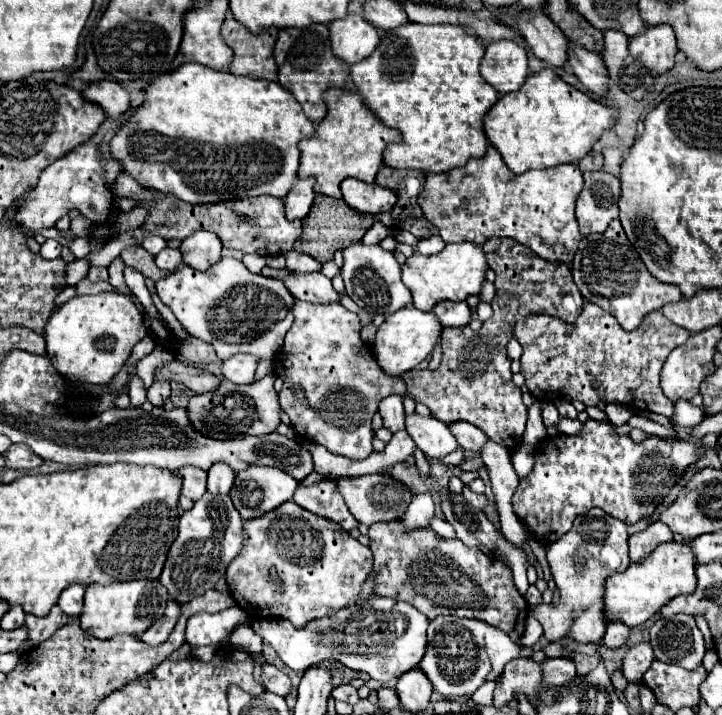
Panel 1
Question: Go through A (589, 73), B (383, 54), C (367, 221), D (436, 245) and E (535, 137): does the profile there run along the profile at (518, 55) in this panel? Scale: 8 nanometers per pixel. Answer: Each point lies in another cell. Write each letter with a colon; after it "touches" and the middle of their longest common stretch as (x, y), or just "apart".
A: apart
B: touches (483, 77)
C: apart
D: apart
E: touches (518, 88)

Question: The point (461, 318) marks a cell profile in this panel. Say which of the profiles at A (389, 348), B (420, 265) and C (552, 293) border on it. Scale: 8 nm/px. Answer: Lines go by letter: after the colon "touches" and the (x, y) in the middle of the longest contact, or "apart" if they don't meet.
A: touches (437, 319)
B: touches (447, 300)
C: touches (454, 327)

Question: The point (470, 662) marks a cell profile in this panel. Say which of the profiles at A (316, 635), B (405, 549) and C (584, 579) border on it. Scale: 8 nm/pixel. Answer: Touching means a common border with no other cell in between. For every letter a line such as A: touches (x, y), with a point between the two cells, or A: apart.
A: touches (426, 644)
B: touches (482, 621)
C: apart

